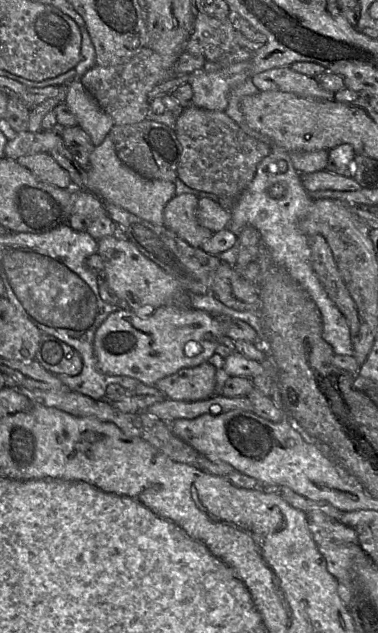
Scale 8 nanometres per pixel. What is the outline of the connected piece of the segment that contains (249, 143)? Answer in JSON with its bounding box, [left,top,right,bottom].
[175,108,271,198]

